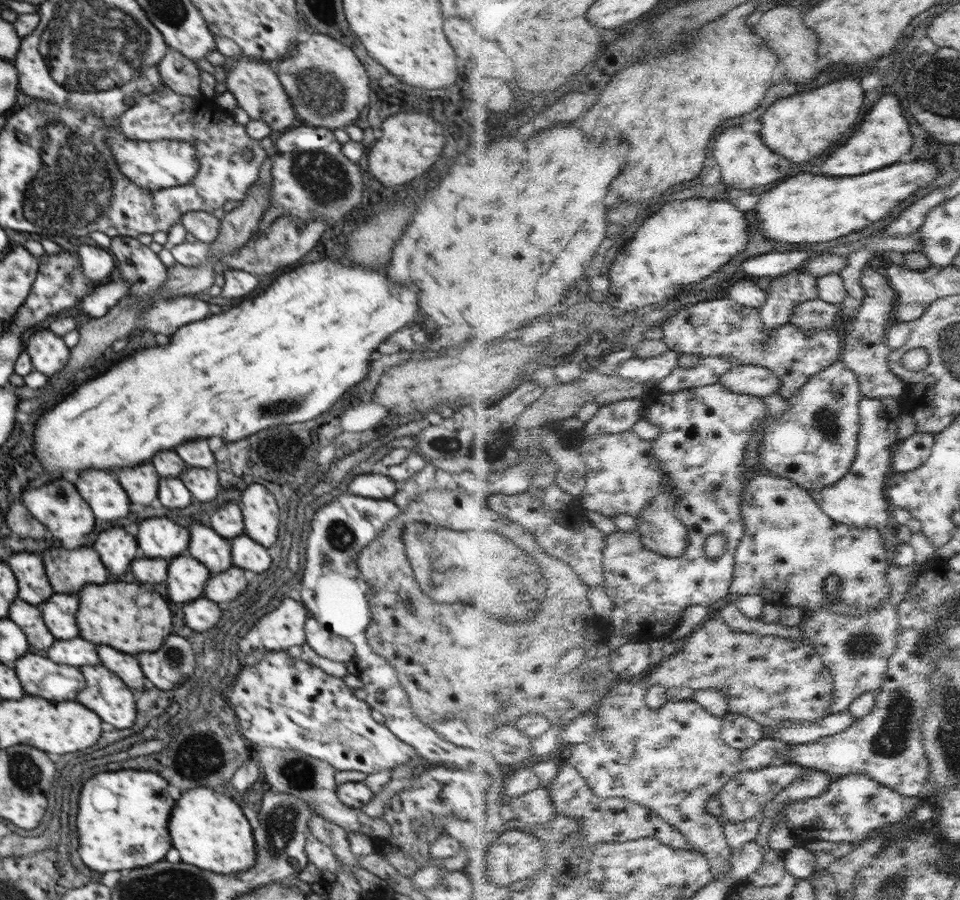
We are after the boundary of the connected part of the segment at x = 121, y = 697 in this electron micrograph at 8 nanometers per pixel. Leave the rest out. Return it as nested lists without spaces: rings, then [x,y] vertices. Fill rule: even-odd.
[[[104,666],[79,667],[86,679],[86,688],[76,702],[94,710],[104,722],[124,730],[134,724],[137,712],[136,692],[126,687],[114,672]]]

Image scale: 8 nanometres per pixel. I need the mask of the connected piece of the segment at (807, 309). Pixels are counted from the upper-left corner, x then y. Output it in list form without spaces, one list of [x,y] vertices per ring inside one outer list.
[[[810,300],[802,302],[796,306],[796,312],[792,316],[792,324],[800,326],[804,330],[821,330],[836,324],[838,314],[843,310],[841,305],[835,305],[831,302],[821,300]]]

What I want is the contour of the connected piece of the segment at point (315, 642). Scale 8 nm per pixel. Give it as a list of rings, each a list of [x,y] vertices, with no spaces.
[[[313,617],[304,623],[306,643],[324,658],[340,663],[350,663],[354,660],[354,646],[346,638],[332,634],[330,630],[320,625]]]

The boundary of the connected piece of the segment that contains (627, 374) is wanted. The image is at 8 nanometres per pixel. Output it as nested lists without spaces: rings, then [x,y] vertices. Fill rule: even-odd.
[[[672,349],[651,359],[634,356],[621,364],[620,372],[624,378],[634,378],[639,382],[652,378],[655,384],[659,384],[680,366],[680,356],[678,351]]]

